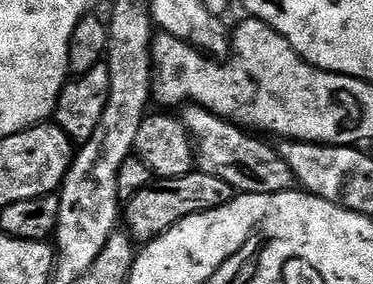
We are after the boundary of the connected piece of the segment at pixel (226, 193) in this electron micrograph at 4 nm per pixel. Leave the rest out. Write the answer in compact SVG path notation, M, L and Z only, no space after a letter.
M201 169L189 171L184 177L175 179L155 178L125 204L124 227L135 244L145 245L151 239L160 237L184 217L220 209L220 205L228 205L228 201L232 201L235 194L234 187L228 185L228 181L220 181L220 177L212 177Z

